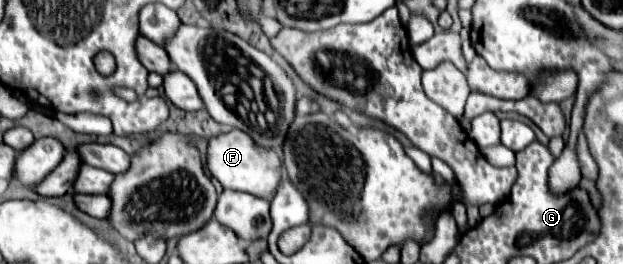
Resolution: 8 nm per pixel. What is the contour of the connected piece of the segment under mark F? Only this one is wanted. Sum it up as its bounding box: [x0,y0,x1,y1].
[208,130,280,200]

